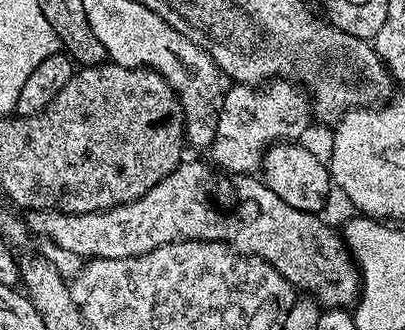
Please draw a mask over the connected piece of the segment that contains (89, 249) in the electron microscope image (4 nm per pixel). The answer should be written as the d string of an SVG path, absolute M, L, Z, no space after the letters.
M182 161L167 177L132 203L119 203L103 211L77 215L32 209L27 212L26 222L33 232L41 231L62 250L98 259L144 255L178 239L231 241L241 252L267 260L278 269L283 279L292 280L297 288L309 287L313 291L309 292L325 308L351 308L360 297L360 269L341 232L327 227L319 214L286 205L286 201L282 201L267 183L252 178L256 177L248 173L235 176L240 204L233 215L223 215L212 204L212 195L208 192L212 187L211 169L204 163Z

